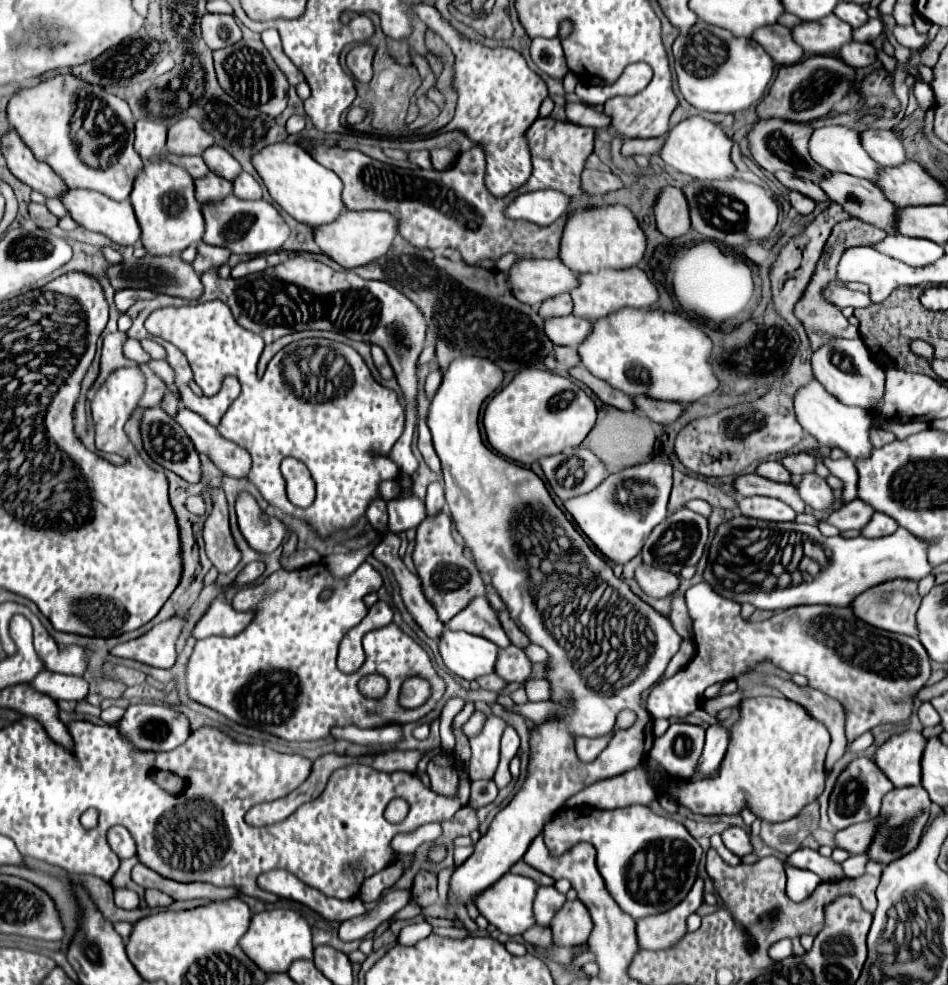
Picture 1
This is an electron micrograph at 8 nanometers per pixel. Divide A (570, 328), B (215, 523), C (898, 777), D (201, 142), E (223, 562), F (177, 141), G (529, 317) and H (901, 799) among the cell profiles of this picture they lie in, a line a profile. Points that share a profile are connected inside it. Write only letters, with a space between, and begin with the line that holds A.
A
B E
C
D F
G
H

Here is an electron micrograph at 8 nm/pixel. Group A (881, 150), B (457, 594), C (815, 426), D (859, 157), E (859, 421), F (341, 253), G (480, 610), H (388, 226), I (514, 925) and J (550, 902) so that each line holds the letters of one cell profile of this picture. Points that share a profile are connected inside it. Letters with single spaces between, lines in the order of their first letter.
A
B
C E
D
F H
G
I
J

